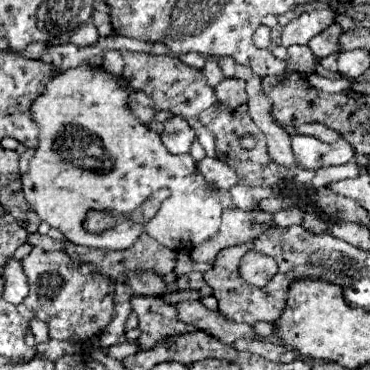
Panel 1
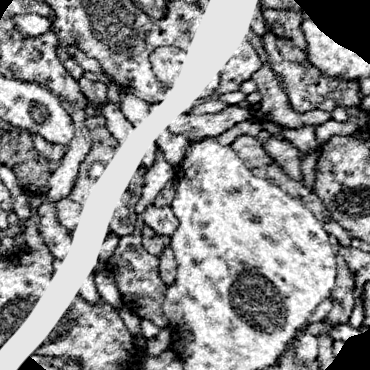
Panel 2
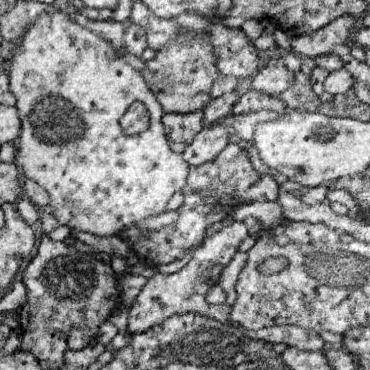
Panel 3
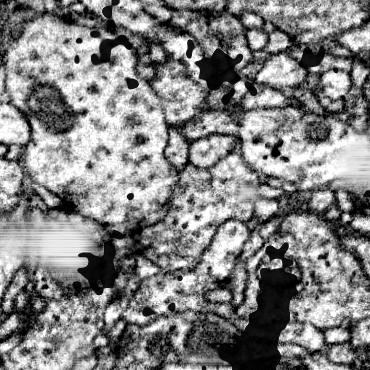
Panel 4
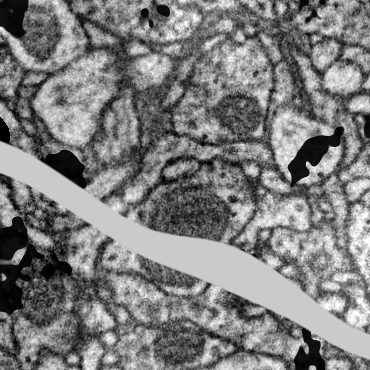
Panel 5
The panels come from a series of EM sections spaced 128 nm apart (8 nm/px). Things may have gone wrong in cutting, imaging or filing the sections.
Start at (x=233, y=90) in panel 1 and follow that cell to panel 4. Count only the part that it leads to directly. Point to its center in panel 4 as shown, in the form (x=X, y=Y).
(x=280, y=72)

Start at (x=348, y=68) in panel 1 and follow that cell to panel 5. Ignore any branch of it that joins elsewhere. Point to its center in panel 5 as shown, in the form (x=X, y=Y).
(x=345, y=81)

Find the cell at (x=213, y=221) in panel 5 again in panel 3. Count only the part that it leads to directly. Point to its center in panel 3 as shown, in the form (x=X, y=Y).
(x=211, y=191)

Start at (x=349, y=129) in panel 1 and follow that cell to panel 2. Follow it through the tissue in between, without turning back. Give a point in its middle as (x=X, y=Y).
(x=13, y=147)

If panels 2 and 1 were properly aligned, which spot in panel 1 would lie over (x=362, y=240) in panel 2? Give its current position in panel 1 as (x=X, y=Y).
(x=29, y=256)

